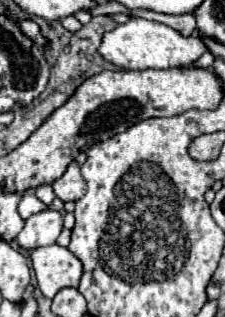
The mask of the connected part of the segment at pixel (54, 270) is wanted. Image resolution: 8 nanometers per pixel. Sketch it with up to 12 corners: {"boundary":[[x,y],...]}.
{"boundary":[[58,244],[32,250],[46,298],[78,286],[80,260]]}

